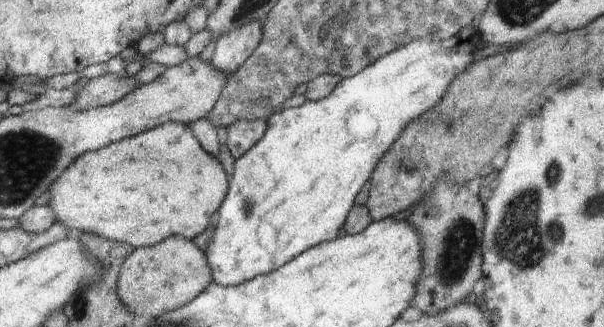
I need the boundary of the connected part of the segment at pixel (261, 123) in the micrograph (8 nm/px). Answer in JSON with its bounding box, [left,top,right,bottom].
[226,118,268,160]

